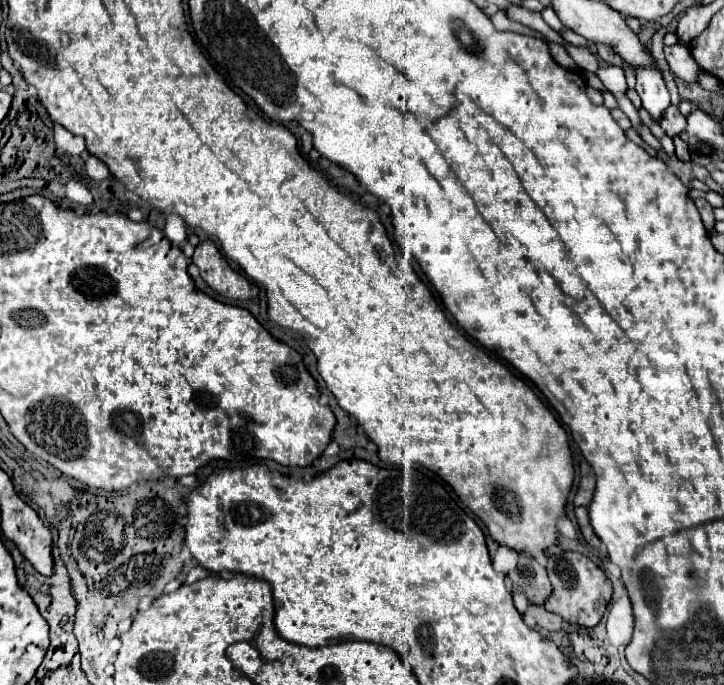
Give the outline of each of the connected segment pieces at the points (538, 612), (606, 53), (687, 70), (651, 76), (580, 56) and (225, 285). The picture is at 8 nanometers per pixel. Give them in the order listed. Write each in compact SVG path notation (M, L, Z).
M531 604L529 610L527 610L527 614L535 618L537 626L541 626L541 628L545 628L545 630L549 630L549 632L557 632L557 630L563 628L563 618L559 618L557 614L547 612L543 606L533 606L533 604Z
M597 44L597 50L599 50L599 56L611 64L611 66L623 66L623 60L609 48L609 46L603 46L603 44Z
M675 44L675 46L667 46L665 48L665 58L671 66L671 72L679 78L683 78L685 82L697 82L697 76L701 72L699 64L695 62L695 58L691 56L689 48L685 44Z
M643 68L637 70L637 86L635 90L641 96L643 108L649 112L649 116L659 122L669 108L669 90L663 82L663 76L655 68Z
M565 44L567 52L573 56L573 60L587 72L597 72L599 64L597 64L597 58L583 46L573 46L573 44Z
M205 240L195 248L193 264L199 266L203 280L219 294L225 294L229 298L239 298L239 300L251 296L251 288L253 288L251 282L229 266L223 254L217 252L213 240Z

